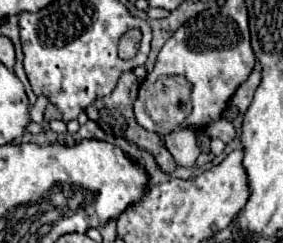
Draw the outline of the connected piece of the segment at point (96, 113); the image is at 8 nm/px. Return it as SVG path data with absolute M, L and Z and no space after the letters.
M126 71L126 73L120 75L118 85L114 87L114 91L112 91L110 95L106 95L106 97L98 97L96 101L92 101L92 103L86 107L86 113L88 113L90 119L96 119L102 129L106 129L106 131L110 131L110 133L114 133L114 135L118 135L118 137L126 137L126 139L134 141L138 147L142 147L142 149L146 149L146 151L152 151L154 157L156 157L156 163L160 165L160 169L166 171L166 173L172 173L174 167L176 167L176 163L174 163L172 155L168 153L168 149L162 145L160 137L158 137L156 133L148 133L146 129L142 129L142 127L136 123L136 117L134 117L134 111L132 111L132 105L134 105L134 101L136 101L136 95L138 95L138 81L136 81L136 77L134 77L132 71Z

